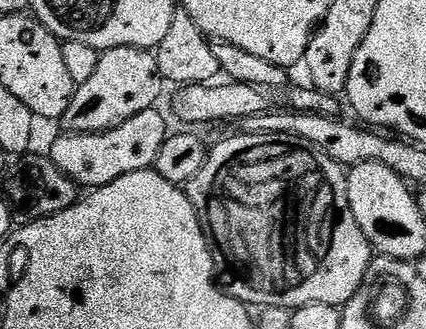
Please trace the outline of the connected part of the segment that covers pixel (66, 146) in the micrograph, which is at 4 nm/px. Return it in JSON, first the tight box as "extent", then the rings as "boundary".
{"extent":[49,107,168,190],"boundary":[[[157,107],[144,110],[107,132],[61,134],[50,144],[49,158],[53,164],[60,166],[60,170],[64,170],[68,178],[86,190],[108,186],[116,182],[116,178],[124,178],[124,174],[153,169],[156,154],[160,154],[160,146],[164,146],[168,135],[166,120],[158,111]]]}

